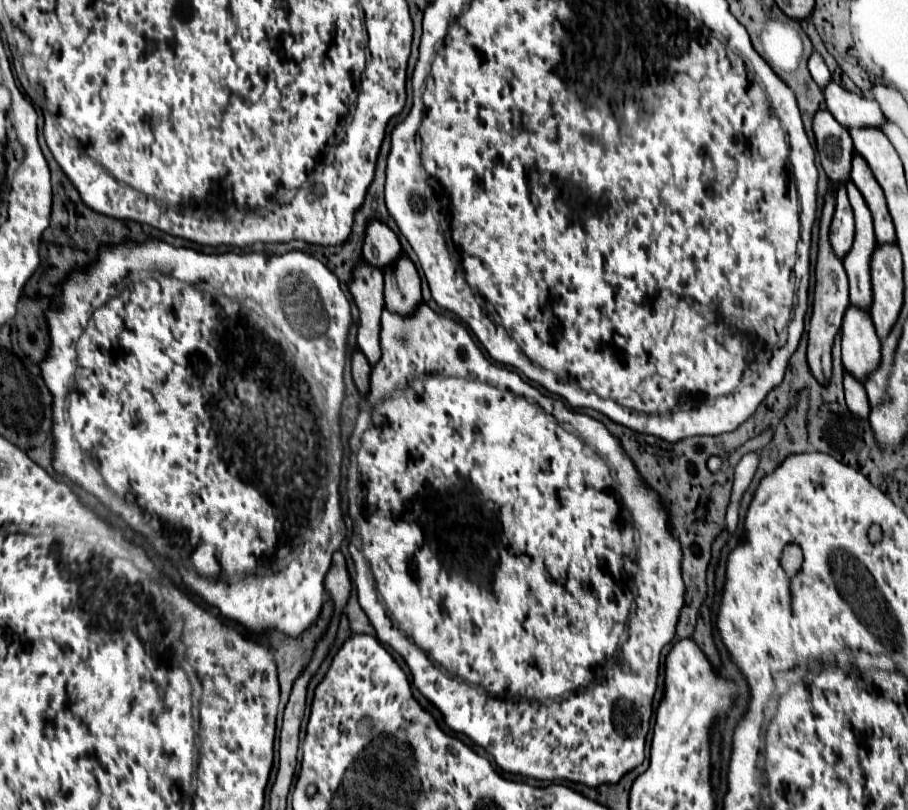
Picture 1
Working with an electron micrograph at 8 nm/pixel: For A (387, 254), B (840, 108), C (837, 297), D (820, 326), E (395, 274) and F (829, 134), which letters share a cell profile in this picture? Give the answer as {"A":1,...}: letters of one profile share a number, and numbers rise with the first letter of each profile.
{"A":1,"B":2,"C":3,"D":3,"E":4,"F":5}

